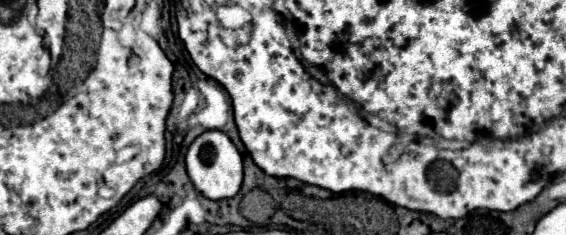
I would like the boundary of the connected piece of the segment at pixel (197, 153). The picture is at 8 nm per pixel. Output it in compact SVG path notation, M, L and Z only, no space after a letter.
M206 130L200 134L186 152L186 170L198 192L202 192L210 200L232 198L238 194L242 186L242 156L222 130Z

